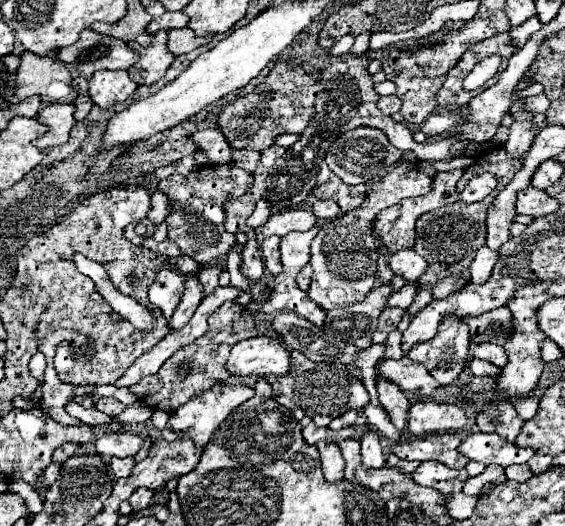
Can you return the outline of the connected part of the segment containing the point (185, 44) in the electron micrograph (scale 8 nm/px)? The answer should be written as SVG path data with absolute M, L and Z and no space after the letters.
M183 27L183 29L169 29L169 51L173 55L183 55L183 53L189 53L201 45L207 45L213 35L205 35L205 37L197 37L189 27Z

